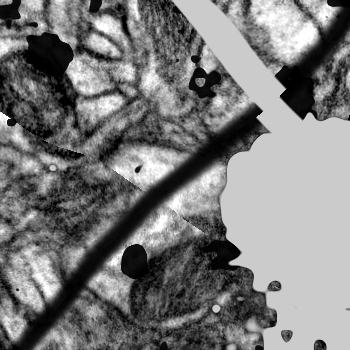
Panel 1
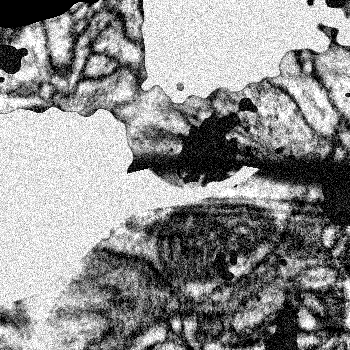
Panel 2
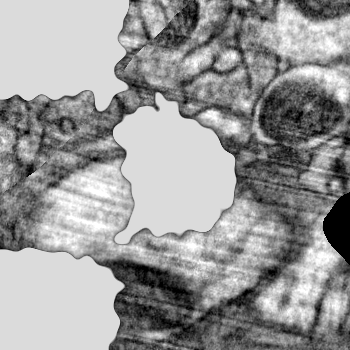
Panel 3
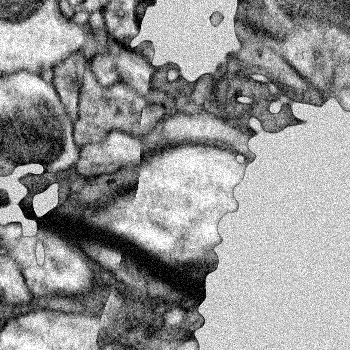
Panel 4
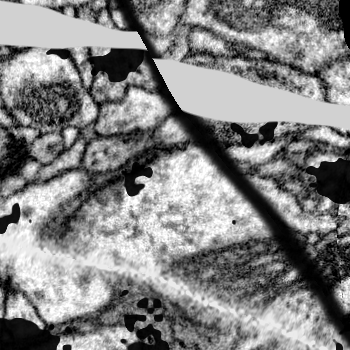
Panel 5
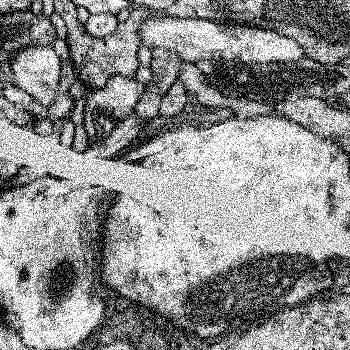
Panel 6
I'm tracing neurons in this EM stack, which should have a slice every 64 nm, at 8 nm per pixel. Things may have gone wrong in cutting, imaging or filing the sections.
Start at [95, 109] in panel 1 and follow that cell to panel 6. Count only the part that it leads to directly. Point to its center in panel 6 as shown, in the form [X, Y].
[120, 95]

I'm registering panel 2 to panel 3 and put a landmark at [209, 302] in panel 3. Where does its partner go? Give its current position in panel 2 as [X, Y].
[144, 248]

